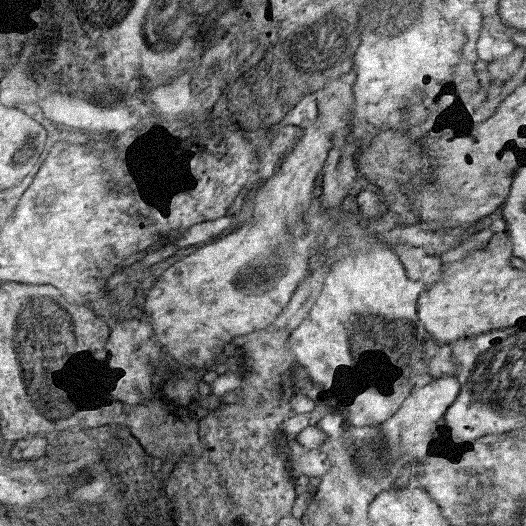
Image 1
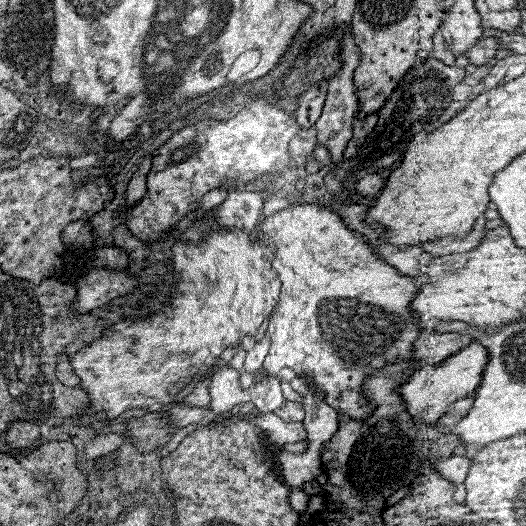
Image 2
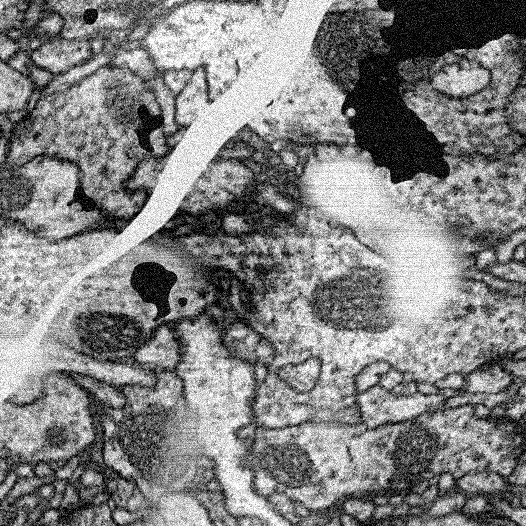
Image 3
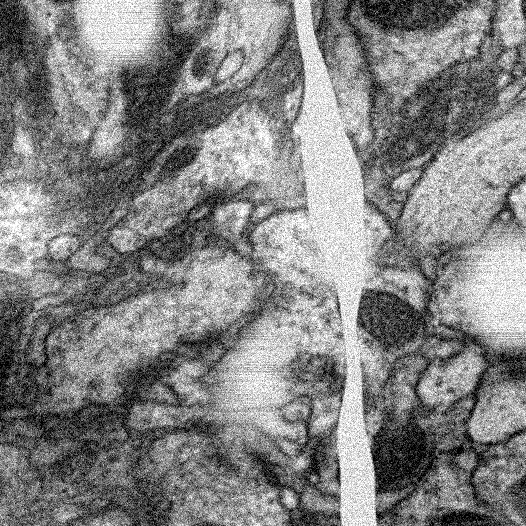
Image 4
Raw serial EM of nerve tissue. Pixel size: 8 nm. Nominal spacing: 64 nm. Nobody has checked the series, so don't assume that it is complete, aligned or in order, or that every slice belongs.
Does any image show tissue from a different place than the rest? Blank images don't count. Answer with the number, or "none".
3

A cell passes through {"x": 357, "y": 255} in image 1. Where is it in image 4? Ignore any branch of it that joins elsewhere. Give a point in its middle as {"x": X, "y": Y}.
{"x": 373, "y": 312}

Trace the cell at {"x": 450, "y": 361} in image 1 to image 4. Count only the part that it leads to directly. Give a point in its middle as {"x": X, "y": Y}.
{"x": 435, "y": 350}

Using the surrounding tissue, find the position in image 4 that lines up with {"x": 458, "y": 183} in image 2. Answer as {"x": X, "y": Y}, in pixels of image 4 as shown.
{"x": 482, "y": 185}

